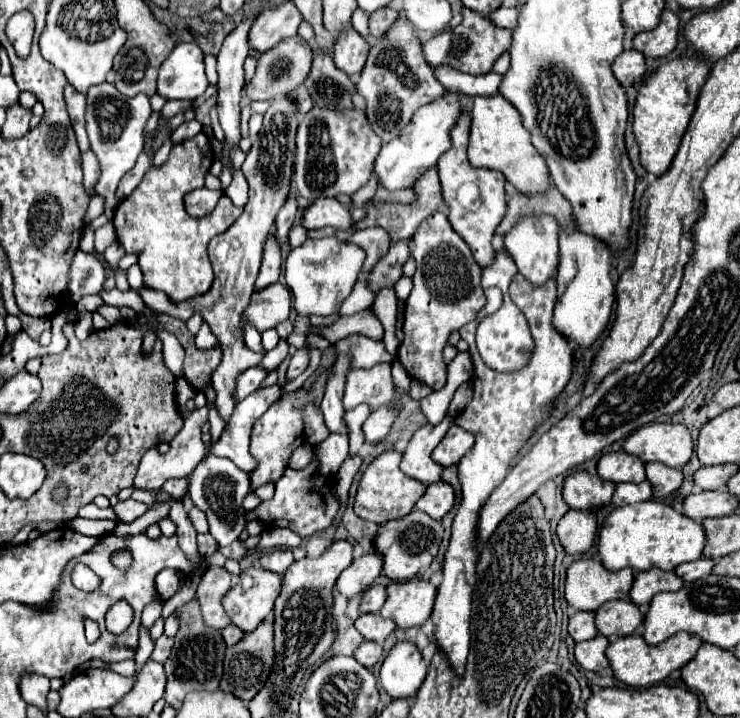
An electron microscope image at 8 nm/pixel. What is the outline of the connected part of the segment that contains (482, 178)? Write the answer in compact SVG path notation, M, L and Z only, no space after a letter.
M462 114L462 118L458 120L458 126L454 126L454 134L452 134L454 146L446 154L442 154L442 158L438 160L438 176L440 176L444 202L450 208L448 220L452 224L452 228L464 238L464 242L470 246L474 258L484 268L486 262L490 262L490 258L494 258L490 240L492 240L496 226L502 222L502 218L506 214L506 196L504 196L506 180L496 170L492 170L492 172L478 170L468 164L468 158L466 158L468 132L470 132L470 116Z

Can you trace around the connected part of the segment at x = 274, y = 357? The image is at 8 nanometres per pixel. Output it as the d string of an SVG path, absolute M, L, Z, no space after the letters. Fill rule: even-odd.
M280 340L274 350L270 350L270 352L264 354L260 366L262 366L266 372L272 372L272 370L276 370L276 368L280 366L280 362L282 362L286 356L288 356L288 344L286 344L286 340Z

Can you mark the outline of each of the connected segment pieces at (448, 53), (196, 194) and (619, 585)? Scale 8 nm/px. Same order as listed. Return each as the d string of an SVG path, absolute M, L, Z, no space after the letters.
M464 8L464 20L460 26L456 26L454 30L448 30L448 32L442 32L434 38L430 38L426 44L424 44L424 54L426 54L426 60L432 68L438 68L438 66L450 66L450 68L456 68L460 72L466 72L466 74L488 74L494 60L510 48L510 38L512 38L512 32L510 30L502 30L502 28L496 28L488 18L482 18L478 16L476 12Z
M196 188L192 192L186 194L184 198L184 206L186 206L186 212L190 216L206 216L214 210L216 202L220 200L222 192L220 190L208 190L208 188Z
M580 558L570 564L566 570L566 586L564 586L564 598L566 602L576 610L588 610L594 612L598 606L602 606L608 600L624 600L630 592L634 574L630 568L622 568L618 572L608 572L602 562L594 558Z

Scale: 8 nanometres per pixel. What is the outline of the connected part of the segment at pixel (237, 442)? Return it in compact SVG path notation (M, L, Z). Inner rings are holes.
M280 386L256 390L254 396L244 398L236 404L222 436L208 448L214 456L230 458L240 470L254 470L254 458L250 458L250 430L252 424L280 398Z

